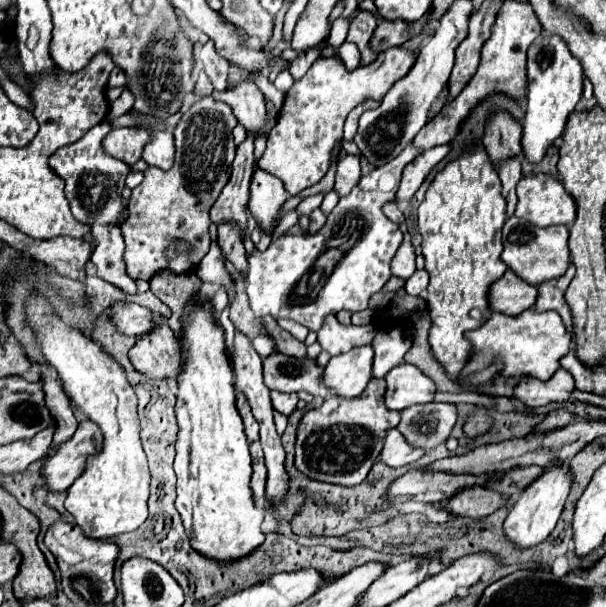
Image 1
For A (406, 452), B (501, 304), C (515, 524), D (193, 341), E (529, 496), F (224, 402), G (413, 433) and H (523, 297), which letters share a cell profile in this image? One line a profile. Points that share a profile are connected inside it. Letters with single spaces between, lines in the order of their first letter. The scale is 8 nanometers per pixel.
A
B H
C E
D F
G

